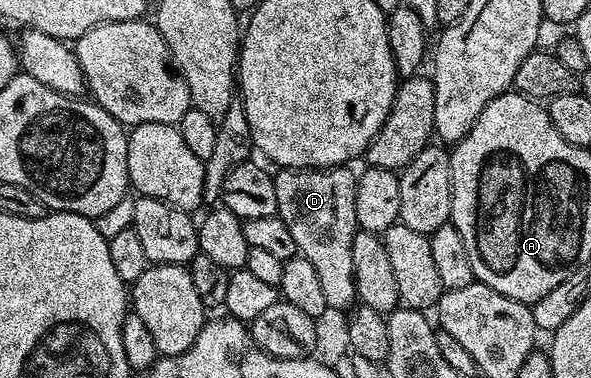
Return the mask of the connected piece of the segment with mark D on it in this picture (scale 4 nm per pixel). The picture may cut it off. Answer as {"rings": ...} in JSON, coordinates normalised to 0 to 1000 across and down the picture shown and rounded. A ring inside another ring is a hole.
{"rings":[[[585,437],[552,444],[479,444],[464,463],[470,577],[489,608],[504,669],[536,717],[562,823],[602,807],[597,624],[607,616],[601,537],[602,452]]]}

